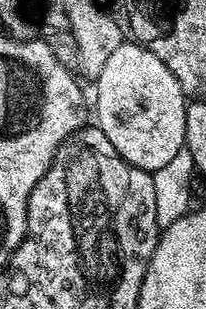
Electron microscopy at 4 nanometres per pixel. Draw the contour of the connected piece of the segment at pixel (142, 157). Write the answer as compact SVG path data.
M124 41L105 61L105 69L101 69L99 78L94 80L95 99L93 95L93 115L97 118L97 126L103 130L103 139L125 161L142 171L155 171L168 164L178 151L185 147L185 117L187 116L188 96L183 94L181 85L167 66L149 49L145 49L134 41Z

